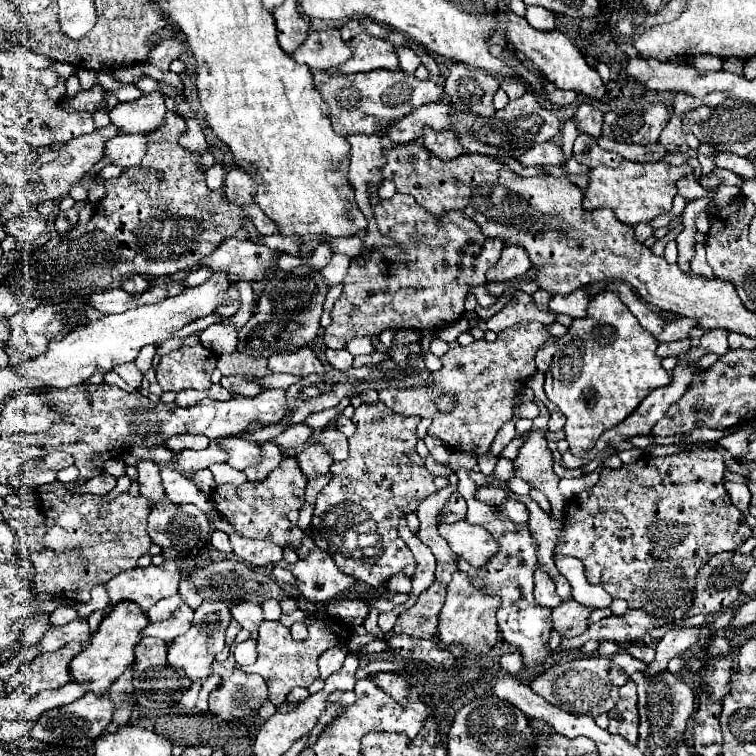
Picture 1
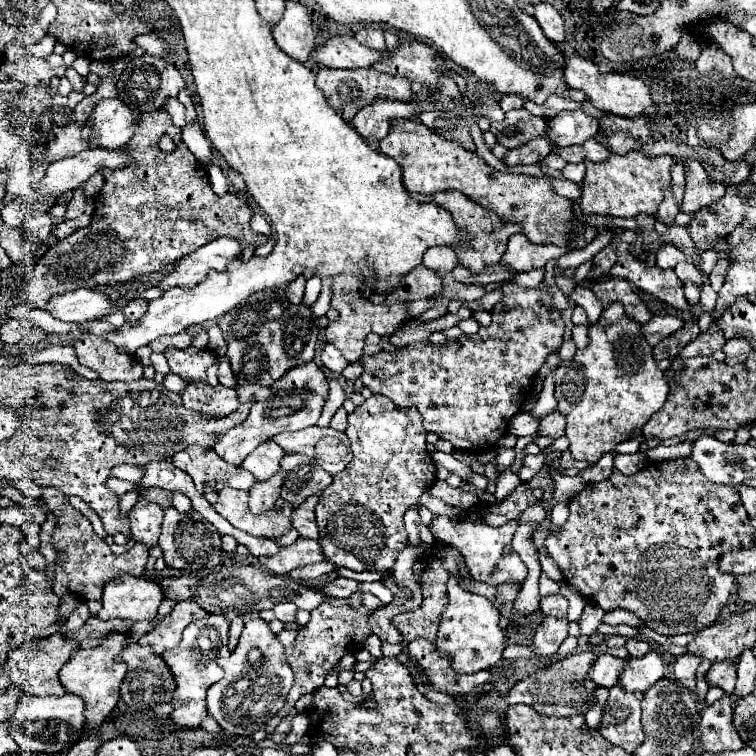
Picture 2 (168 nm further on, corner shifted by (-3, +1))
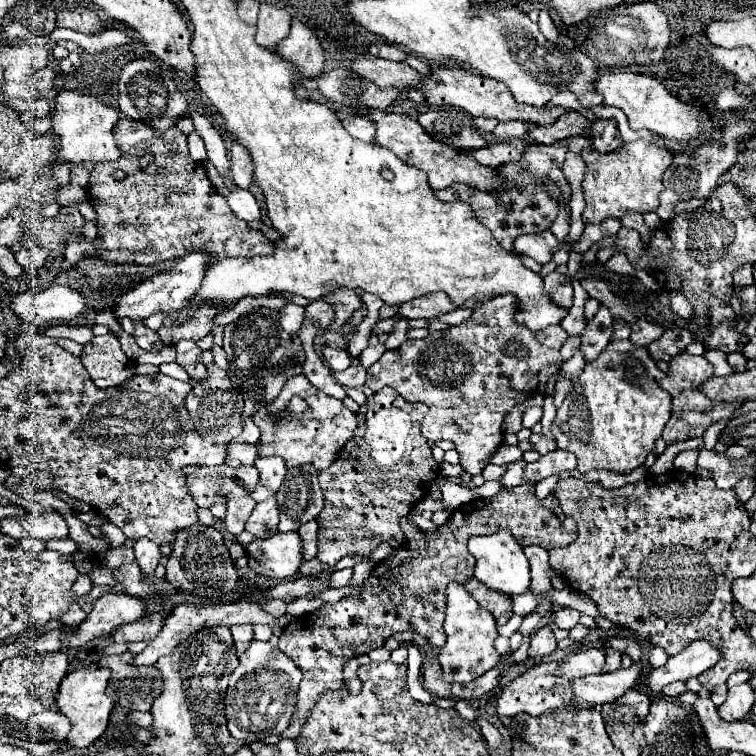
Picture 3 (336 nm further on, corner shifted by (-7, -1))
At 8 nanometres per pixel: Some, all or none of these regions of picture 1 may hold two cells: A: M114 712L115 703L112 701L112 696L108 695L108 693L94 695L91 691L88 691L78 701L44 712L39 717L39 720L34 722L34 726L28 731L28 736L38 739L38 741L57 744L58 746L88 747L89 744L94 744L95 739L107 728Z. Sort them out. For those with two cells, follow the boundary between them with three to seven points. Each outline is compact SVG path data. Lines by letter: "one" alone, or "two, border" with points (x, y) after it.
A: one

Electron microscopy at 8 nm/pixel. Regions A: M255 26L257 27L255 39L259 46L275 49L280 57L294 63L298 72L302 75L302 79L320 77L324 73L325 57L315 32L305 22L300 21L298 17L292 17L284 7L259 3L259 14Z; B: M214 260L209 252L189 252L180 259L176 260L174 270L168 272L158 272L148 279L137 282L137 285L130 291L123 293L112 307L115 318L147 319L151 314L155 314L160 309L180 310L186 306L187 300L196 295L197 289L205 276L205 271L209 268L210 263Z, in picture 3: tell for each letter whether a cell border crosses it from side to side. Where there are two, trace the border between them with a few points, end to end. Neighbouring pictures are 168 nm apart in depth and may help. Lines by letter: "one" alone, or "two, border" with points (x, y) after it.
A: two, border (293, 17), (290, 20), (288, 33), (275, 46), (275, 49)
B: one

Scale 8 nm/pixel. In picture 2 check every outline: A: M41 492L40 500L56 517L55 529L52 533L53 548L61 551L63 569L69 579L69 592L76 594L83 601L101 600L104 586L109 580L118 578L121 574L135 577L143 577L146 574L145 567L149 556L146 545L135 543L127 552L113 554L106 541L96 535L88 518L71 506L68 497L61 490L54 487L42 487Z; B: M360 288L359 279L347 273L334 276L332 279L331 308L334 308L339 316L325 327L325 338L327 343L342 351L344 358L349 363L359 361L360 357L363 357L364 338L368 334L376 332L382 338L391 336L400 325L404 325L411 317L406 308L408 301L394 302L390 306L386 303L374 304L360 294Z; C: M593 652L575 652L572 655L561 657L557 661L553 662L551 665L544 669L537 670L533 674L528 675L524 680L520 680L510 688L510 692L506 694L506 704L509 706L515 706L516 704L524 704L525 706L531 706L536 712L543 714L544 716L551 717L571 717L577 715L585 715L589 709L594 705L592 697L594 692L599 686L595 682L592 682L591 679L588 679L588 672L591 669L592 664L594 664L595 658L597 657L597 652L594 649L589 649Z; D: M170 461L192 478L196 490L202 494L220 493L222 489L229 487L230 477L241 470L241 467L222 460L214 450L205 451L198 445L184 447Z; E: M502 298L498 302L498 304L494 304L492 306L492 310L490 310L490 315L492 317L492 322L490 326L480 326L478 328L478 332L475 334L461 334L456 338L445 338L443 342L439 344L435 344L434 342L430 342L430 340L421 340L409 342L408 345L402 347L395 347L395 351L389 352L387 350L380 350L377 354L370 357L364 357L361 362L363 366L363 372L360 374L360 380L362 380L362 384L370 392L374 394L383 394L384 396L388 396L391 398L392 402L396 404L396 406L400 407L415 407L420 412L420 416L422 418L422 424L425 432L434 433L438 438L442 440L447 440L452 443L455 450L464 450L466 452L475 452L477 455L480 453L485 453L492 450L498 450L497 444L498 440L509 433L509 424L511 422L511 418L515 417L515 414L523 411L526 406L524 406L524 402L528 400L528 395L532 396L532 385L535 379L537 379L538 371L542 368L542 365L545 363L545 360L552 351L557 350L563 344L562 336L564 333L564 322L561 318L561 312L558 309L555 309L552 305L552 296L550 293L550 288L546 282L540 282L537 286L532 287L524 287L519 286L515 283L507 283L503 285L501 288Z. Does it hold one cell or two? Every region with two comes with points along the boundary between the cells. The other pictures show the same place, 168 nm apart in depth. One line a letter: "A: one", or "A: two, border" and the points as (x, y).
A: one
B: one
C: one
D: one
E: one

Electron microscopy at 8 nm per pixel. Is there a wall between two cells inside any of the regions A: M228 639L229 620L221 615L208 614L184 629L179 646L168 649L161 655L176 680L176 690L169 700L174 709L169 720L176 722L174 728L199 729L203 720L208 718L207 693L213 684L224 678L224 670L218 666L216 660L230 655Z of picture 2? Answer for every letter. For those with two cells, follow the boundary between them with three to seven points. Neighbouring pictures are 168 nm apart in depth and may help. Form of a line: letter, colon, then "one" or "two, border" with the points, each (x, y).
A: one

